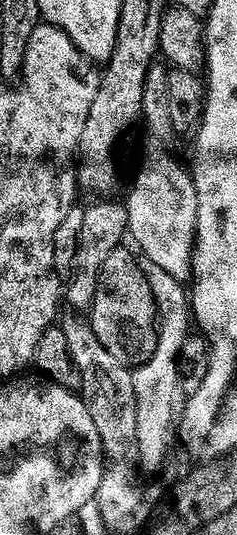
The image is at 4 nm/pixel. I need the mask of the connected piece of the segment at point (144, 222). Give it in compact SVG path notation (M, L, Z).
M151 146L135 170L135 179L125 197L127 234L139 245L138 253L165 268L177 280L190 279L191 256L195 252L197 196L188 167L171 154Z

